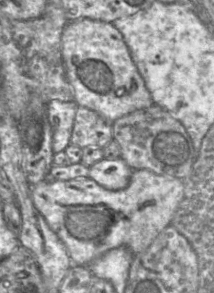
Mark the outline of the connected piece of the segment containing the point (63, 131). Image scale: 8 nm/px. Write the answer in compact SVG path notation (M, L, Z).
M52 100L48 103L47 113L52 128L53 153L64 151L70 145L77 108L78 104L75 100L71 102Z

